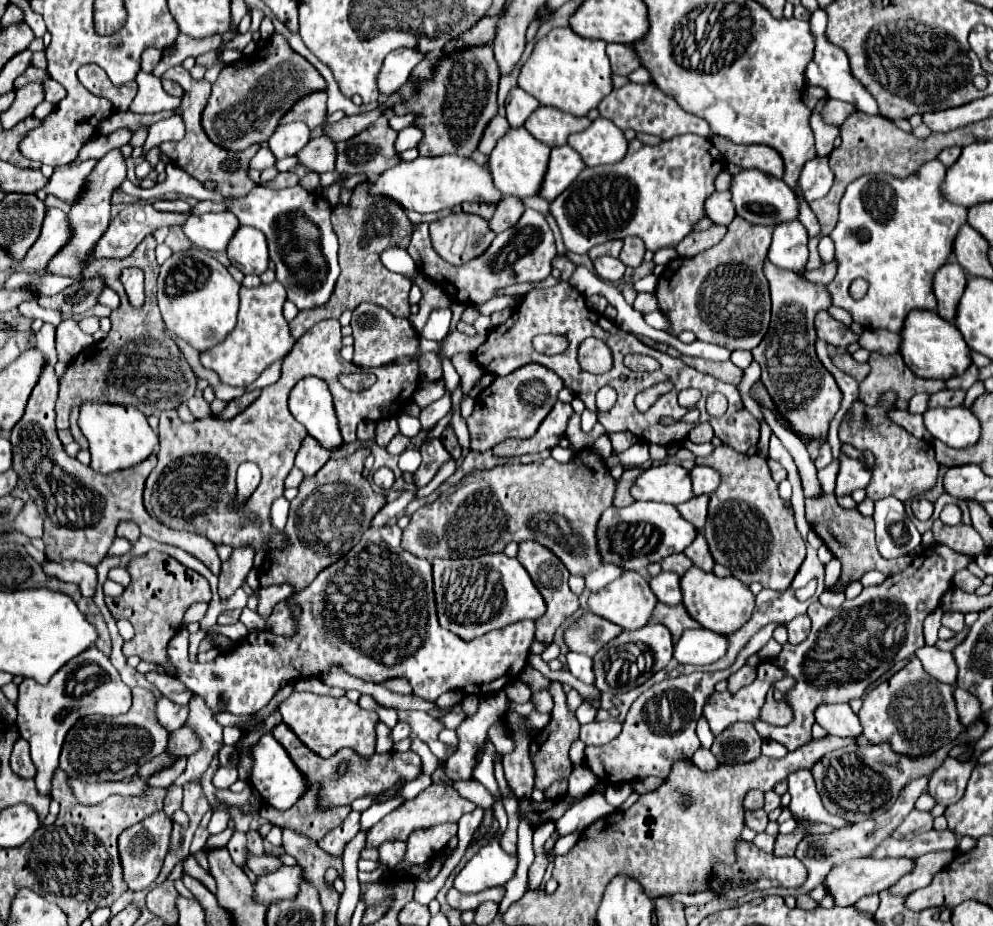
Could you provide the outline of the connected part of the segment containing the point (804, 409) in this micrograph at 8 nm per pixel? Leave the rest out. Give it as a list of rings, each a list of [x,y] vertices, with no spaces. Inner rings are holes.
[[[769,260],[763,262],[765,278],[769,280],[773,314],[771,326],[763,342],[753,350],[753,358],[759,362],[763,374],[761,382],[765,384],[769,396],[773,398],[777,412],[787,420],[789,430],[797,438],[809,438],[809,444],[815,440],[827,440],[829,424],[841,406],[841,390],[837,388],[833,376],[823,368],[815,354],[815,326],[813,318],[819,310],[827,310],[831,298],[821,284],[805,282],[791,270],[781,270]]]

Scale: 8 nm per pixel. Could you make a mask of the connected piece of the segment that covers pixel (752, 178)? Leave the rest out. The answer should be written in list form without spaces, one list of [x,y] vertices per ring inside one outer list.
[[[741,170],[737,176],[733,176],[729,192],[733,196],[735,214],[745,218],[751,224],[777,226],[781,222],[789,222],[789,220],[797,218],[799,200],[795,196],[795,192],[783,180],[773,178],[761,170]]]

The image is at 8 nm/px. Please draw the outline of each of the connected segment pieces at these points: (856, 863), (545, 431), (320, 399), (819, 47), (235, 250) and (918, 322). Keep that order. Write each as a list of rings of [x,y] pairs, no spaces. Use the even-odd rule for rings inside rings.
[[[855,858],[855,860],[839,862],[837,866],[833,866],[825,878],[825,888],[827,888],[827,894],[833,898],[835,906],[853,906],[863,896],[879,894],[881,890],[887,890],[901,876],[909,874],[913,868],[915,868],[913,858],[885,858],[885,860]]]
[[[557,400],[553,410],[543,420],[541,428],[533,434],[533,438],[527,438],[527,440],[505,440],[505,442],[497,444],[493,448],[493,452],[497,456],[520,456],[551,450],[563,438],[565,428],[567,428],[567,420],[569,420],[571,414],[573,414],[571,404],[565,404],[565,402]]]
[[[307,376],[299,380],[291,390],[289,410],[327,450],[335,450],[343,444],[331,392],[321,378]]]
[[[817,8],[817,10],[813,12],[813,16],[811,16],[809,22],[811,22],[813,38],[815,38],[815,56],[813,56],[813,60],[809,62],[807,70],[805,70],[805,80],[807,80],[807,84],[811,84],[811,86],[821,86],[823,90],[827,90],[827,94],[829,94],[831,98],[849,102],[849,104],[857,106],[857,110],[861,110],[861,112],[865,112],[865,114],[879,116],[875,98],[853,78],[853,74],[851,74],[851,70],[849,70],[847,54],[845,54],[839,46],[833,46],[833,44],[825,38],[827,14],[825,14],[821,8]]]
[[[239,226],[235,238],[227,246],[229,262],[239,268],[243,274],[261,274],[267,270],[269,252],[267,240],[257,228]]]
[[[911,310],[905,318],[905,326],[901,330],[899,354],[903,362],[911,368],[919,378],[939,378],[947,380],[951,376],[963,374],[971,364],[971,350],[965,344],[961,332],[955,324],[945,322],[937,312],[931,310]]]

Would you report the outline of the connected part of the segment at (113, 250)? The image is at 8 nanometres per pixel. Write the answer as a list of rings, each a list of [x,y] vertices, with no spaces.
[[[129,204],[111,220],[107,232],[99,238],[97,246],[93,248],[93,254],[89,254],[89,262],[97,260],[97,258],[125,258],[125,256],[129,256],[135,250],[135,246],[147,234],[153,234],[161,226],[181,226],[181,224],[185,224],[185,220],[189,216],[191,216],[191,212],[185,212],[185,214],[179,214],[179,212],[159,212],[151,204]]]

